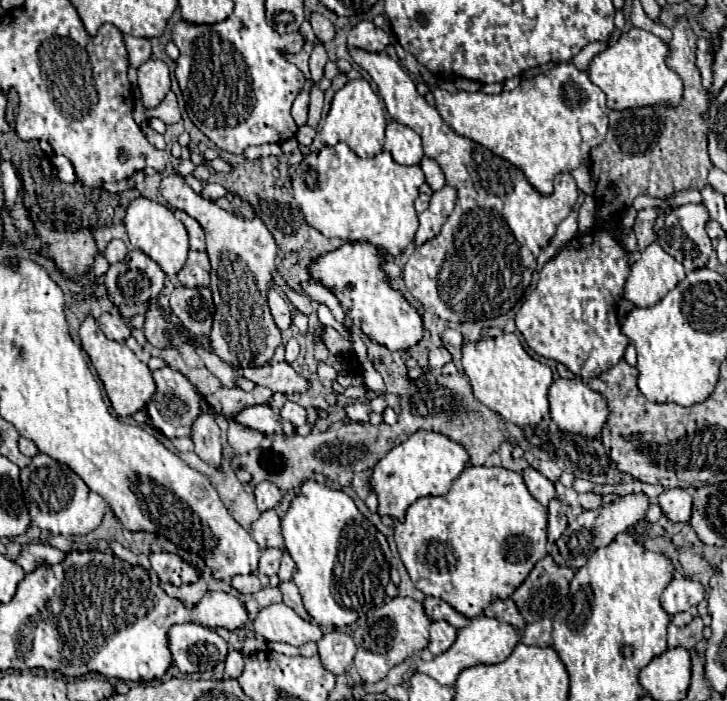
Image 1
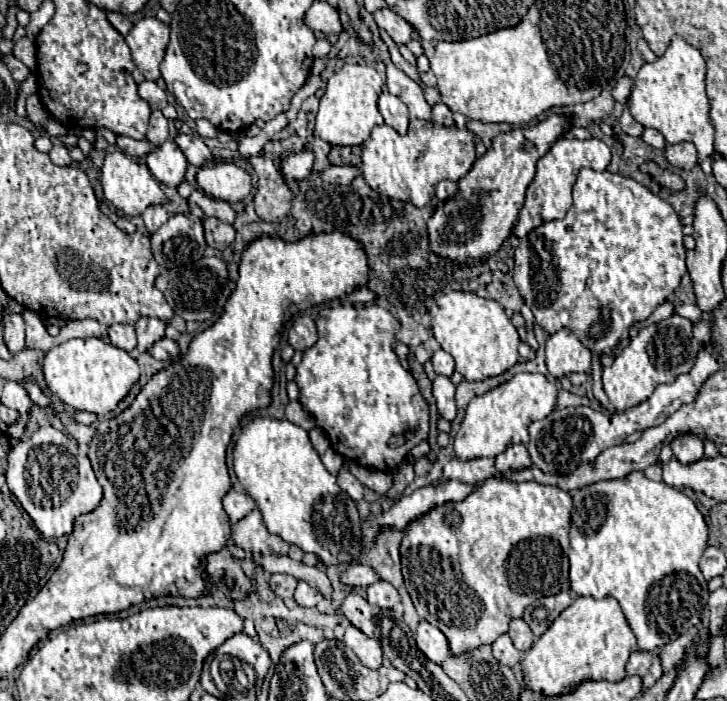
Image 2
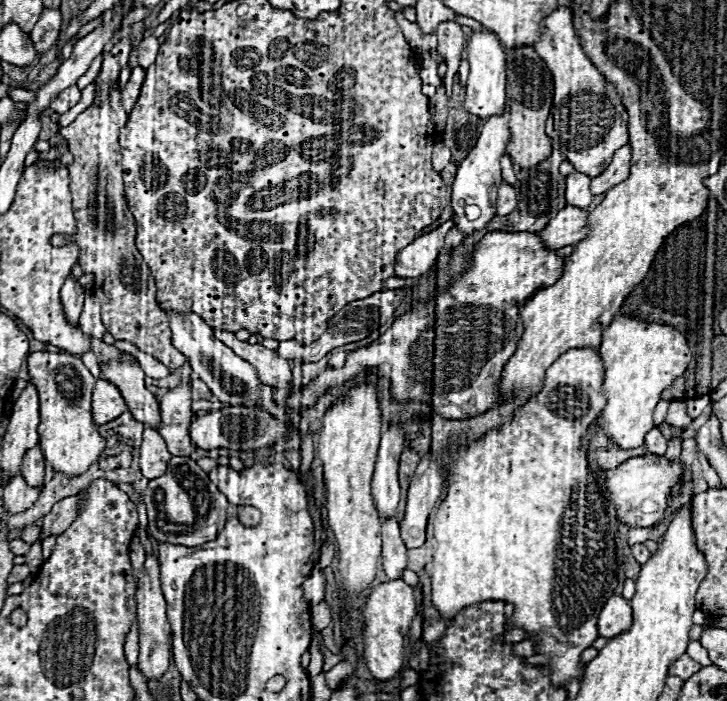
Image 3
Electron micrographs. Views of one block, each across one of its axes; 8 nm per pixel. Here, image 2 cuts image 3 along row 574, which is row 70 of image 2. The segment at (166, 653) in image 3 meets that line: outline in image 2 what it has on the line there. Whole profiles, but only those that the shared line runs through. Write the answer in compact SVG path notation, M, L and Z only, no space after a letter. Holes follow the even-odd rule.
M142 18L128 32L126 44L130 46L132 60L146 80L156 82L160 78L158 64L164 58L168 38L170 38L170 28L162 24L158 18Z

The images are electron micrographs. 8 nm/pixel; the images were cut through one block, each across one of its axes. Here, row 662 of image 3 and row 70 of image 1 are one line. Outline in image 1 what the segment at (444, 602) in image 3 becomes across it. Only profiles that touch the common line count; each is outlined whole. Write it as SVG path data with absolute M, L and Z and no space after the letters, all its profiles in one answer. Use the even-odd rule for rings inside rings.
M562 62L556 64L550 72L538 74L530 80L522 80L518 88L512 92L502 92L502 94L484 94L484 92L456 92L450 94L442 88L432 90L436 108L442 116L442 120L458 134L464 138L470 138L484 148L492 150L500 158L508 160L516 168L520 168L526 176L526 180L540 192L540 194L550 194L552 184L556 174L562 172L572 172L582 164L588 164L590 160L590 148L598 146L604 142L606 130L608 130L608 108L606 108L606 96L604 92L590 82L586 72L580 72L574 64ZM584 128L592 128L592 132L584 132Z

